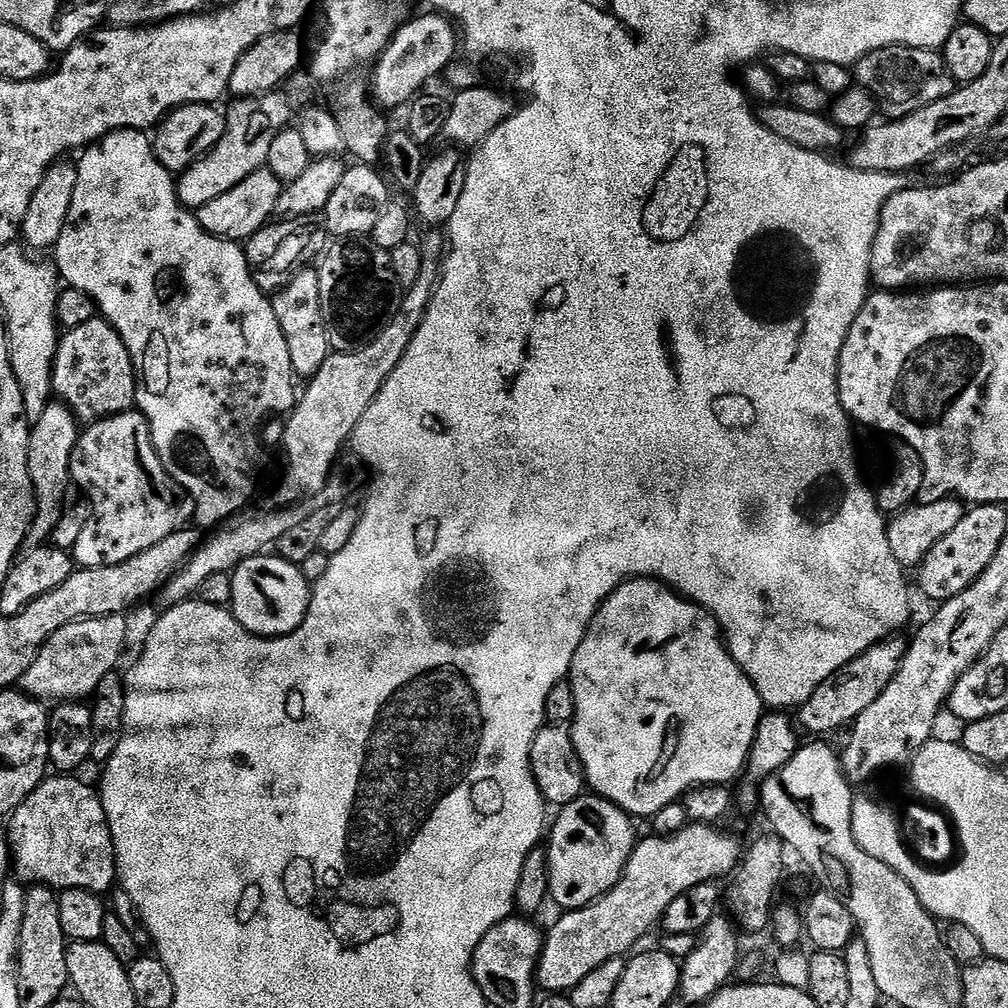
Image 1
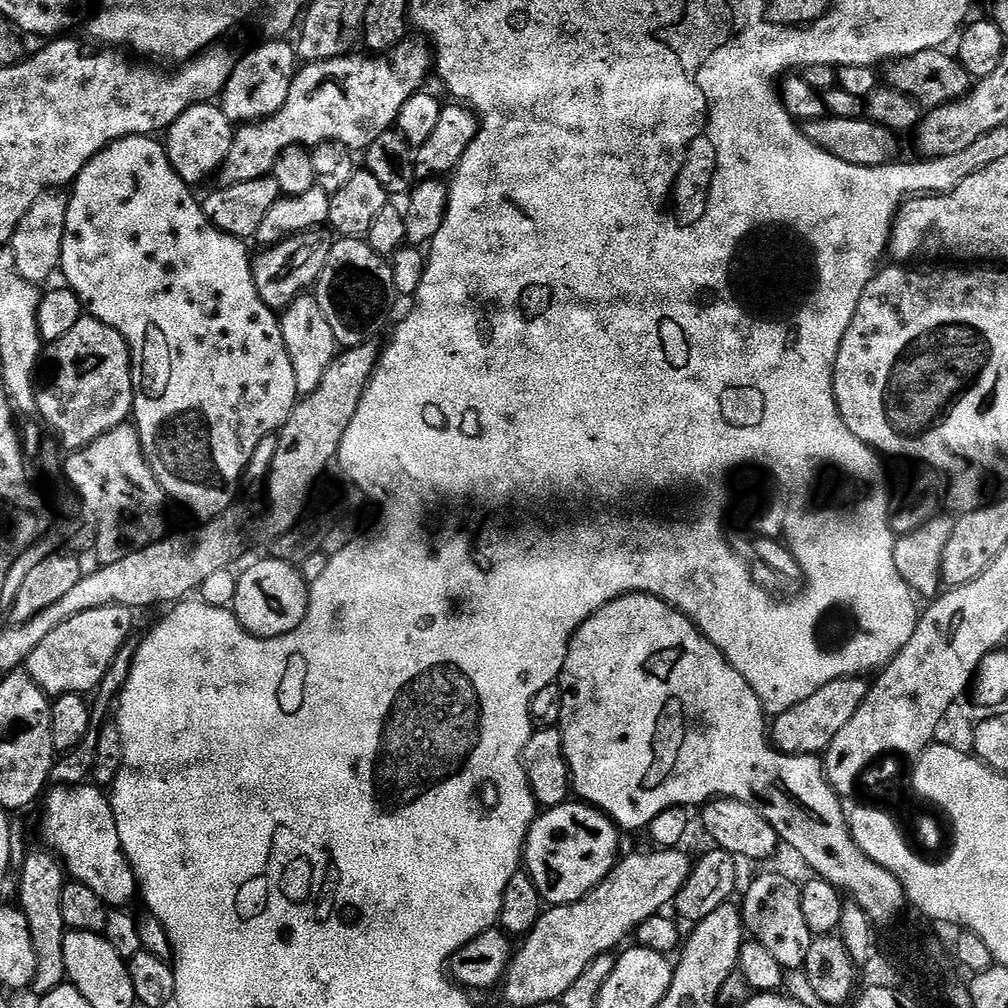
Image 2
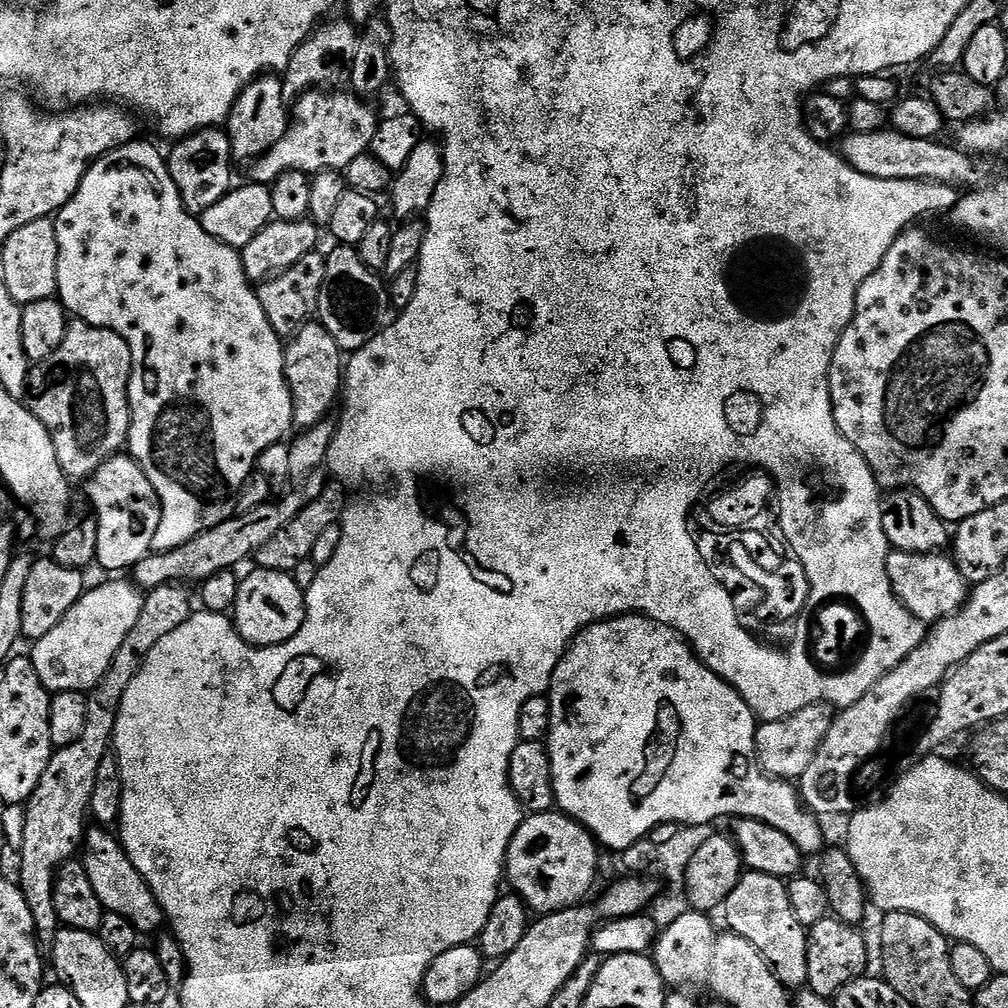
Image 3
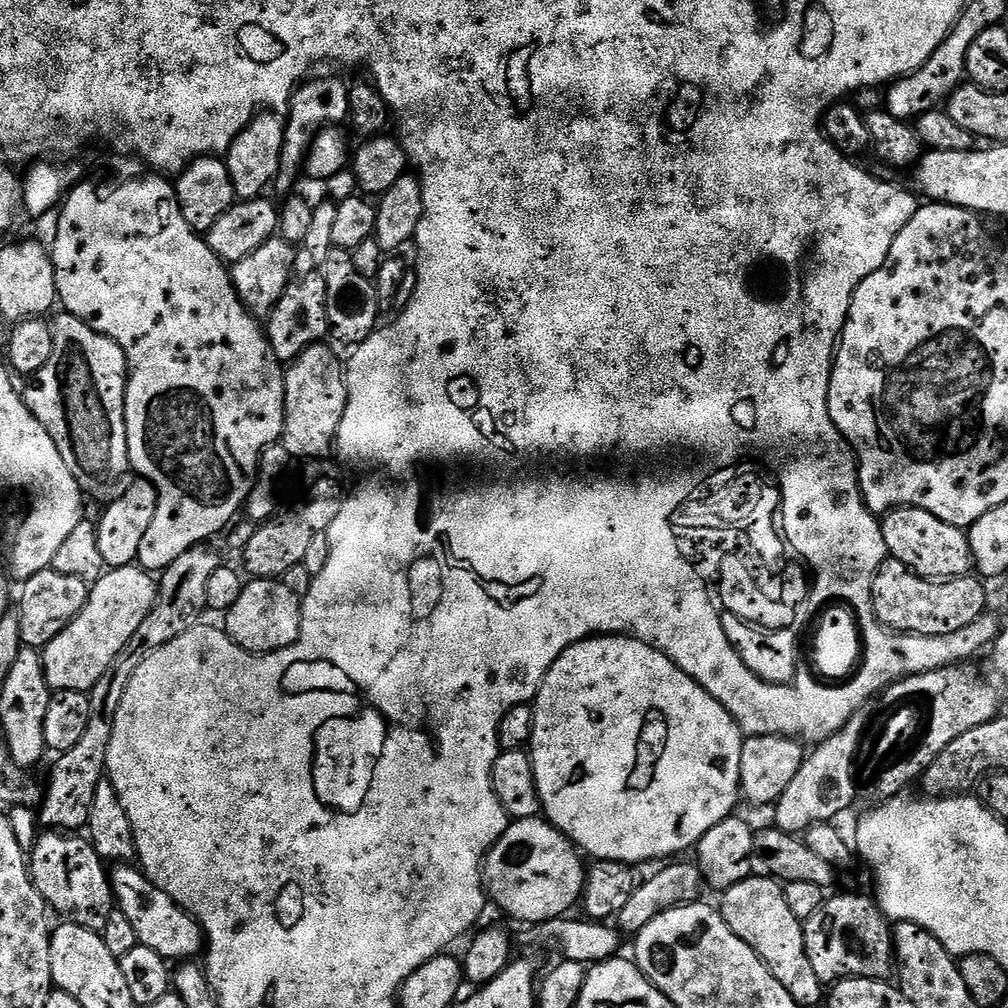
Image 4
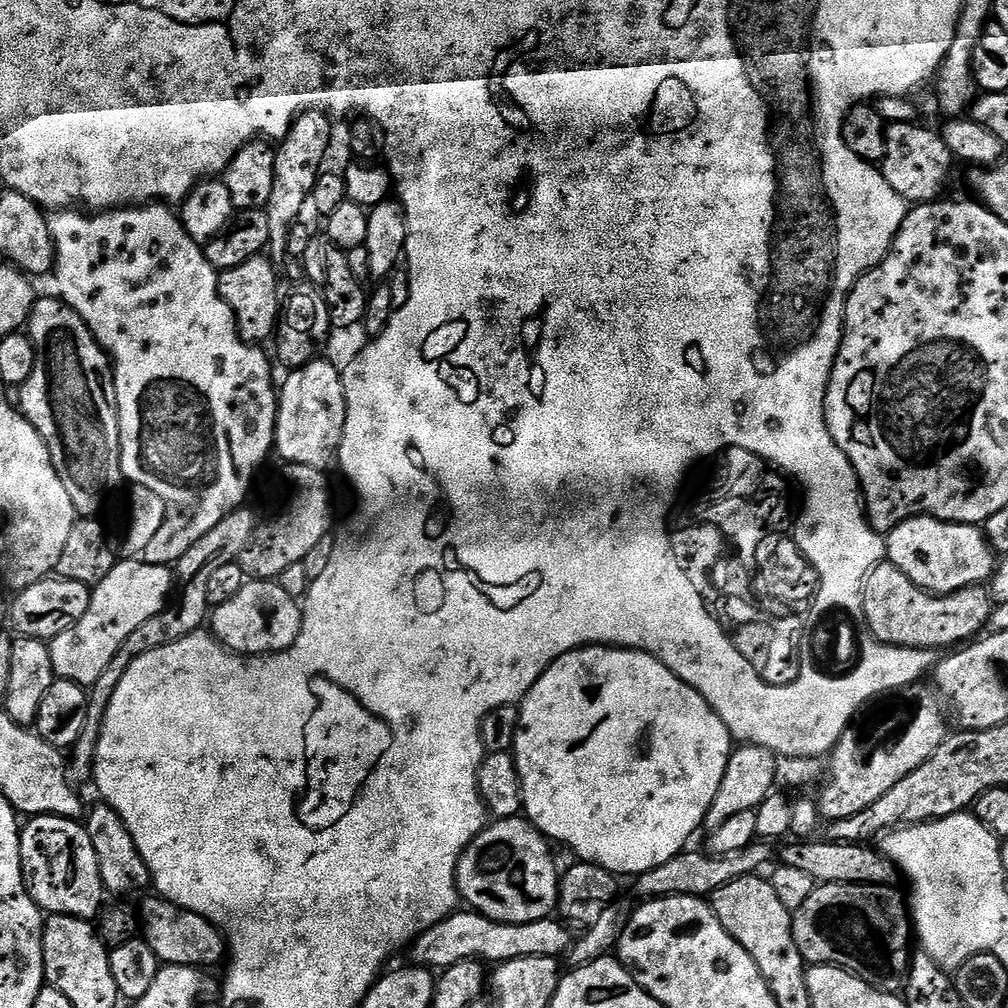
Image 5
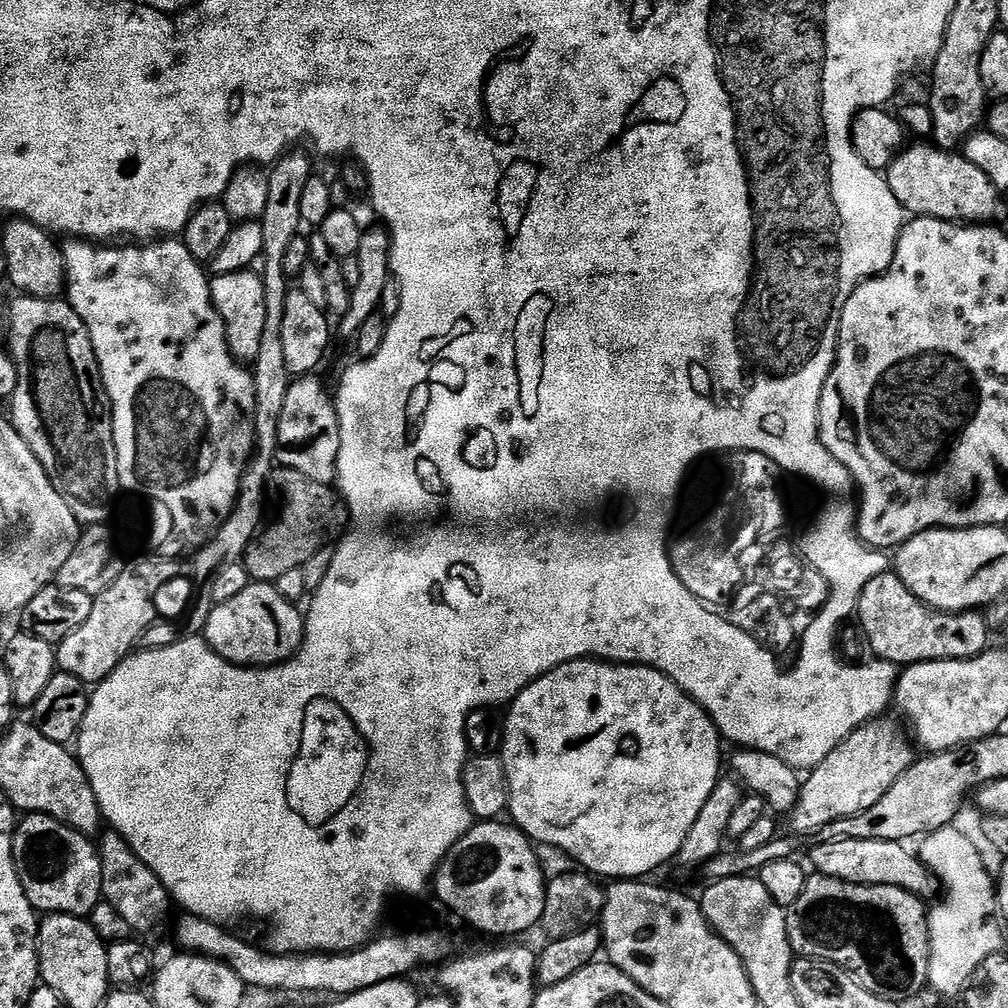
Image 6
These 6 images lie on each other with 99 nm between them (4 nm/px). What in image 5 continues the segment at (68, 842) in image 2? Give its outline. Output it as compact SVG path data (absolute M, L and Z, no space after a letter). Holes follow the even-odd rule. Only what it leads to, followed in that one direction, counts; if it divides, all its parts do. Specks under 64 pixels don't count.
M163 898L148 900L144 909L139 909L138 916L142 921L142 938L154 950L161 965L177 964L187 968L209 970L220 959L226 956L226 941L224 933L215 928L206 918L194 914L185 908Z

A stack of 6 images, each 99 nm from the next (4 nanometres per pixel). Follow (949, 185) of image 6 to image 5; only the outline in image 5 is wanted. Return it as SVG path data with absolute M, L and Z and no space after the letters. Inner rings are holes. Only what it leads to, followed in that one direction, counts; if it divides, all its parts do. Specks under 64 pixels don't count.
M920 122L888 124L884 133L886 150L878 167L886 182L890 182L890 190L894 190L894 194L898 194L912 206L939 201L945 195L944 187L952 176L952 164L954 165L952 152L941 133L923 128Z

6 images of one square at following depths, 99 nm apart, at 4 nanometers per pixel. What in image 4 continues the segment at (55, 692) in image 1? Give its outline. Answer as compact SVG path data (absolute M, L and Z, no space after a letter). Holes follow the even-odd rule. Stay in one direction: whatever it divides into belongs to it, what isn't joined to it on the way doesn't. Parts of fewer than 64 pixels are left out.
M125 566L105 571L99 580L91 585L86 606L42 650L44 673L48 687L57 691L78 690L89 693L92 687L110 670L114 658L134 638L138 626L142 626L146 614L152 612L156 601L157 581L151 571L139 566Z

